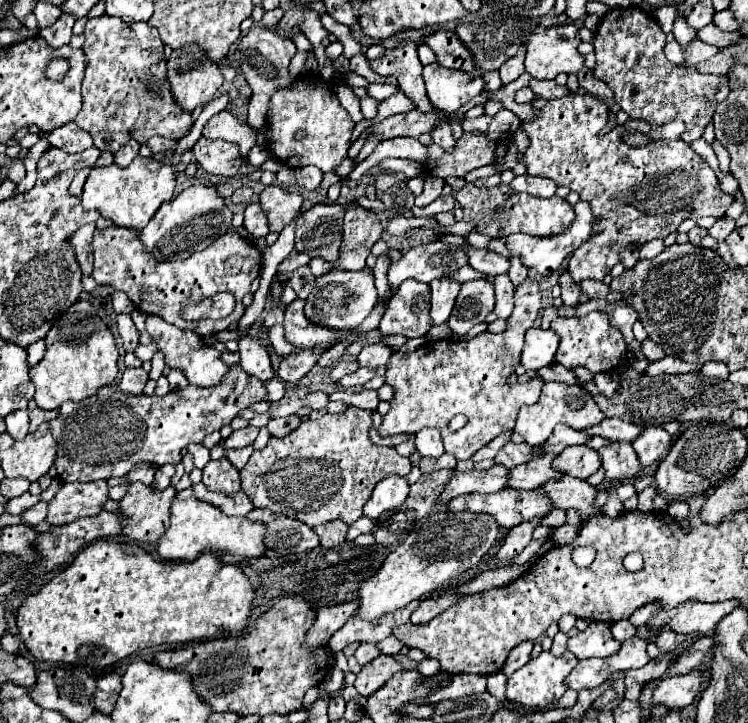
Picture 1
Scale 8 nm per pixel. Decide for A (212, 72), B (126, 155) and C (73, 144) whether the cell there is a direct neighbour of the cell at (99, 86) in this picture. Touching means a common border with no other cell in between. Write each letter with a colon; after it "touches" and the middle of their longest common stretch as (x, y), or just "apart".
A: touches (170, 91)
B: touches (127, 143)
C: touches (85, 130)

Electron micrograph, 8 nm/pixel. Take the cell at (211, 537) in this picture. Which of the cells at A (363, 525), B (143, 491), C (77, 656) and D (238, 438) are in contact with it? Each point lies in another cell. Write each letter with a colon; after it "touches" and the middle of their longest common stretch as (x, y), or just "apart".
A: apart
B: touches (168, 522)
C: touches (189, 561)
D: apart

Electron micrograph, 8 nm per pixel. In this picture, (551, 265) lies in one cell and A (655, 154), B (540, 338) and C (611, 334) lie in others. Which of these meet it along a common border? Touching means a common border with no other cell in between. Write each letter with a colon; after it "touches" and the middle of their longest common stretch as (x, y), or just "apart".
A: touches (591, 229)
B: apart
C: apart

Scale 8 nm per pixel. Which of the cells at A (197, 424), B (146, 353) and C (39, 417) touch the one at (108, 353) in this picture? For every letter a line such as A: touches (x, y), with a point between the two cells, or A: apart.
A: touches (84, 398)
B: apart
C: touches (47, 409)

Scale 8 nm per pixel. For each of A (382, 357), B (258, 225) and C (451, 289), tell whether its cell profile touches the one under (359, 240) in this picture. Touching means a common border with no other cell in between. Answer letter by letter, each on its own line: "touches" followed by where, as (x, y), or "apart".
A: apart
B: apart
C: apart

